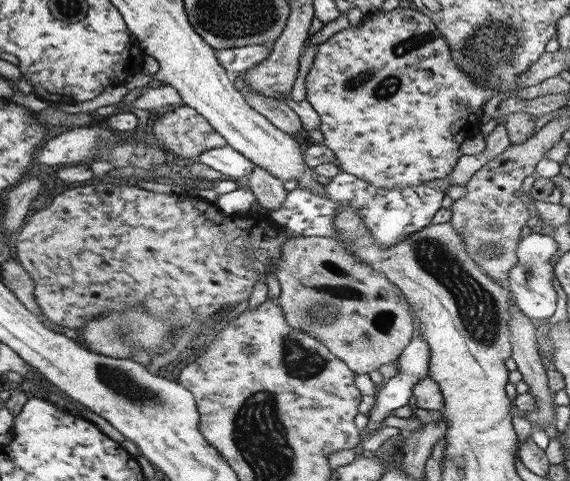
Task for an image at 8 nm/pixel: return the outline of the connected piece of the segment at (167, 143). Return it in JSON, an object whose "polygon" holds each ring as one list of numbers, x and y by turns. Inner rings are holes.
{"polygon":[[185,105,161,114,150,126,159,147,183,158,194,160,205,150,226,145,198,112]]}

